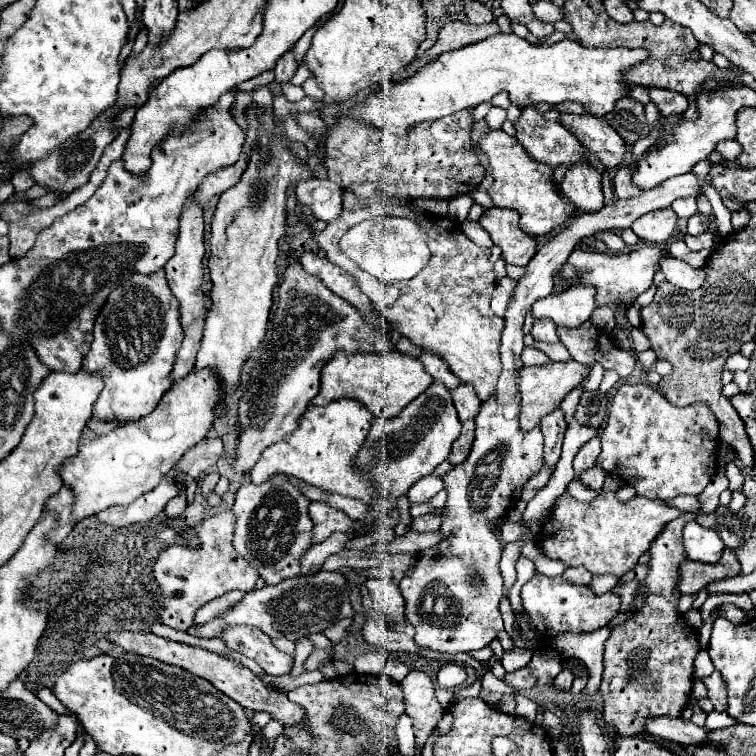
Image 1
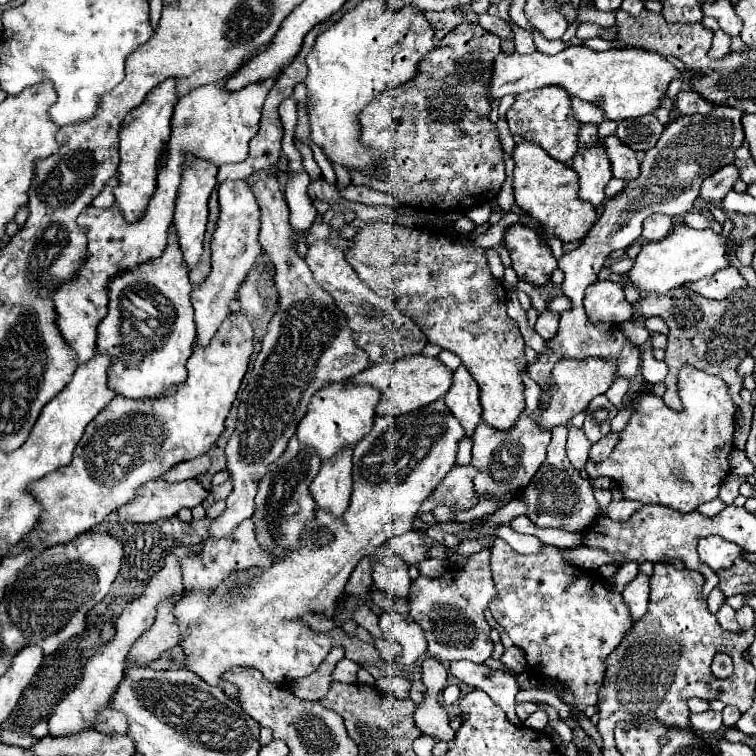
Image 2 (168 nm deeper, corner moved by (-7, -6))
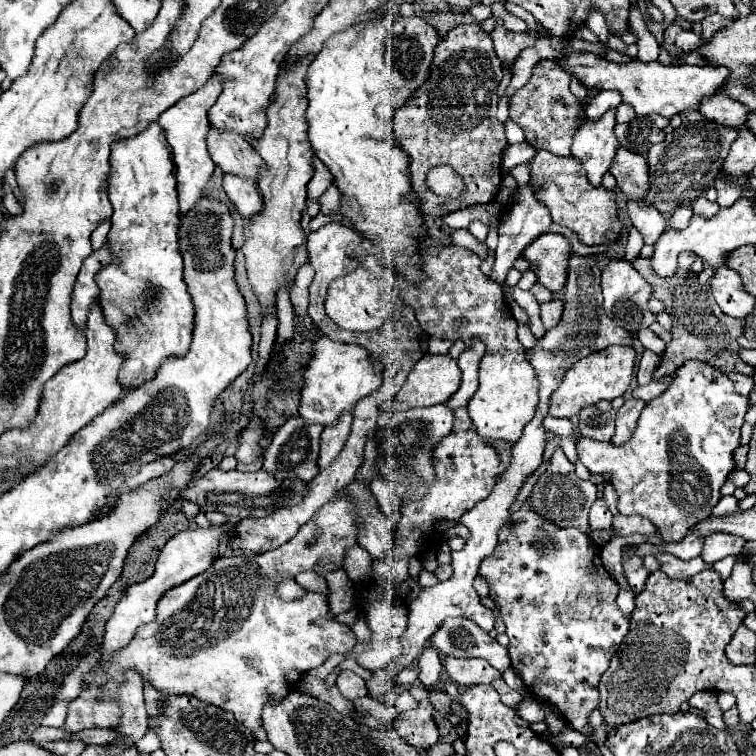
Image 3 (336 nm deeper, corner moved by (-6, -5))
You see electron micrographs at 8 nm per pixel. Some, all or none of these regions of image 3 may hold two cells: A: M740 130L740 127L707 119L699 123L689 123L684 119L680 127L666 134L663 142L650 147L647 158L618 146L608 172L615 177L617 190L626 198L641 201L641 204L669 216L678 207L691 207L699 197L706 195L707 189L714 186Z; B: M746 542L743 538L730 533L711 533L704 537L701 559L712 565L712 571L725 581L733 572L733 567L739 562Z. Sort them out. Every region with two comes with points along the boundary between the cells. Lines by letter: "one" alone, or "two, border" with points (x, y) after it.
A: two, border (646, 158), (647, 169), (650, 174), (648, 176), (648, 188), (641, 201)
B: two, border (739, 556), (727, 555), (712, 565)

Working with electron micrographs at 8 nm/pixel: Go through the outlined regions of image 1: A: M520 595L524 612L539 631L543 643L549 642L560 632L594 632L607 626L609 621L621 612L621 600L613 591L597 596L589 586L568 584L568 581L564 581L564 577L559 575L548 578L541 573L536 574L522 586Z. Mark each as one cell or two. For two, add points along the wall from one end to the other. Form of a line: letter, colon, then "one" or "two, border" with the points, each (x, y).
A: one

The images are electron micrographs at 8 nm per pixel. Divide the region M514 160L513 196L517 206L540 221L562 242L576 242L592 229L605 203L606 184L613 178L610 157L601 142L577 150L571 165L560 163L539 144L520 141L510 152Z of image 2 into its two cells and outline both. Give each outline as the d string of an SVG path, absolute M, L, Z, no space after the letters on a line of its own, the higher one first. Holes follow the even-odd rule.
M520 141L510 152L514 160L513 196L517 206L540 221L562 242L576 242L586 237L599 214L599 209L579 196L579 176L571 165L560 163L539 144Z
M599 142L590 148L577 150L571 167L579 176L580 199L602 208L606 199L606 184L613 178L610 157L603 144Z

